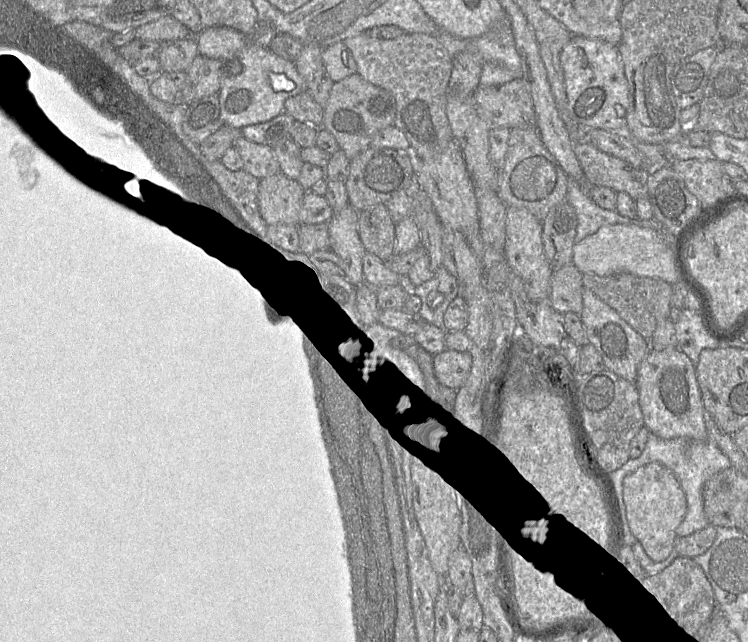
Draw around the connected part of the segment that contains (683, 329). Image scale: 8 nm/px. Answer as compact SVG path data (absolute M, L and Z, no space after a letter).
M683 309L674 323L678 348L696 367L703 349L717 349L720 343L704 328L697 311Z

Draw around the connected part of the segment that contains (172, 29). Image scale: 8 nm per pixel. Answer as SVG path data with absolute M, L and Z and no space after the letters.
M163 15L128 31L133 31L136 37L141 39L160 43L179 40L192 35L186 26L171 15Z

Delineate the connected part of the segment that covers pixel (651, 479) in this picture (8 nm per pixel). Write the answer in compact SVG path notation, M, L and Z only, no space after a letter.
M651 462L623 480L626 518L633 536L657 562L669 557L675 547L676 530L687 513L687 499L674 473L658 462Z

